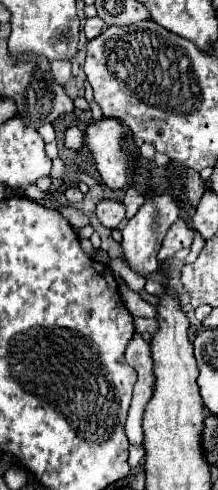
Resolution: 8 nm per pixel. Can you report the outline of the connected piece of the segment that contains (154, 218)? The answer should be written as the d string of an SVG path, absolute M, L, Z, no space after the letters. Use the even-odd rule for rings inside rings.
M153 195L149 201L143 203L143 207L139 209L139 213L129 219L129 223L125 225L123 233L123 255L127 265L141 277L147 277L149 273L155 273L159 269L159 261L157 261L157 251L161 247L161 241L167 233L167 229L171 227L171 223L177 219L179 215L179 207L175 203L175 199L171 195Z

